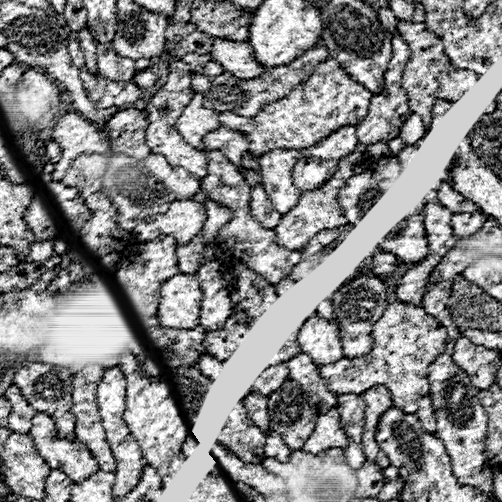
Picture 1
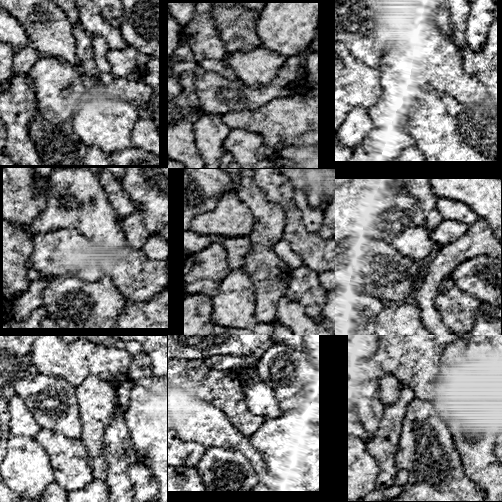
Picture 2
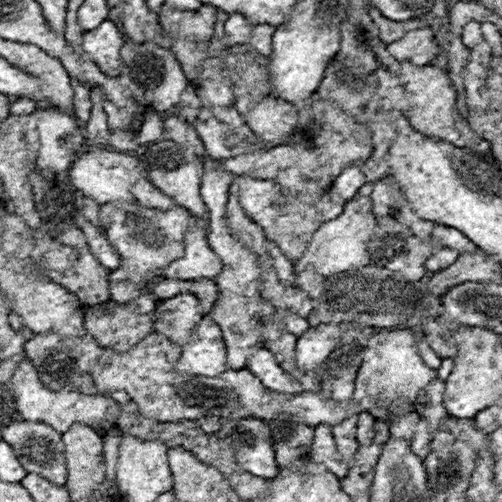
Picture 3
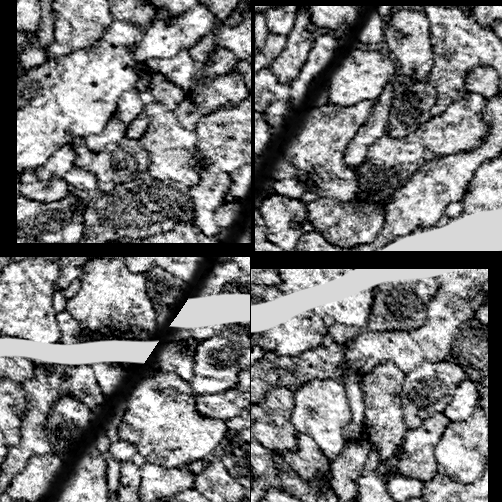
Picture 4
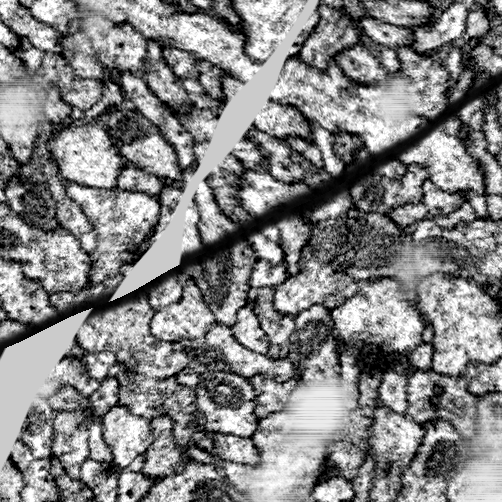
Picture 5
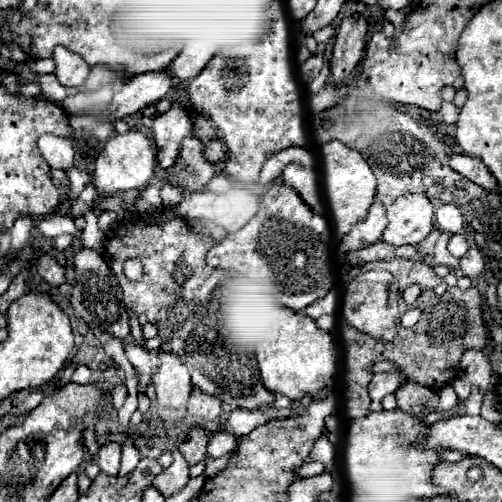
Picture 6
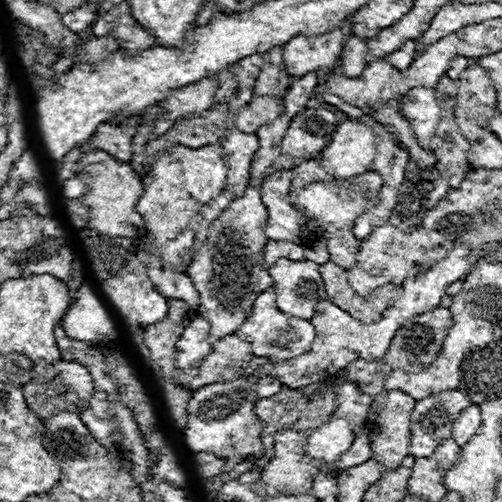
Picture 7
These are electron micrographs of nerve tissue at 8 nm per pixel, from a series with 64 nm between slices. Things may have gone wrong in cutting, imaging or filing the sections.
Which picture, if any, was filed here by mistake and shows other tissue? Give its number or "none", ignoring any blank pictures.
6

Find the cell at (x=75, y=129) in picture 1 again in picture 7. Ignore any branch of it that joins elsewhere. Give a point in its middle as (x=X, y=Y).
(x=350, y=152)

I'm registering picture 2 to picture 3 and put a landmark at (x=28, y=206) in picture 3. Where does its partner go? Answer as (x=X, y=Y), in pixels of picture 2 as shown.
(x=32, y=157)

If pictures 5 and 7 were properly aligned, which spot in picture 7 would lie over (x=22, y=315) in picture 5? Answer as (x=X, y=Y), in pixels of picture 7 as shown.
(x=427, y=300)

